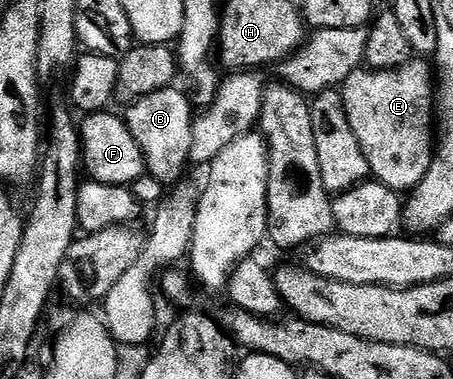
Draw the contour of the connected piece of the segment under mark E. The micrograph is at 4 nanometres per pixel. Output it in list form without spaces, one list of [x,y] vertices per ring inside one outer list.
[[[414,57],[407,65],[394,71],[370,71],[362,69],[351,73],[340,88],[343,105],[347,109],[347,121],[359,140],[359,149],[367,157],[372,178],[398,193],[412,192],[427,177],[435,154],[435,71],[424,58]]]

